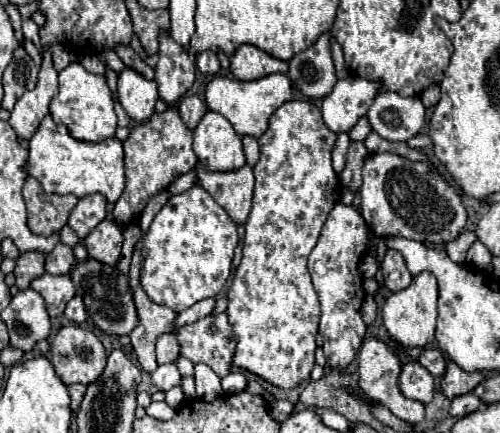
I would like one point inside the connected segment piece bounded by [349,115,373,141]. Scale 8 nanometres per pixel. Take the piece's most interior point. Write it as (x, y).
(362, 129)

